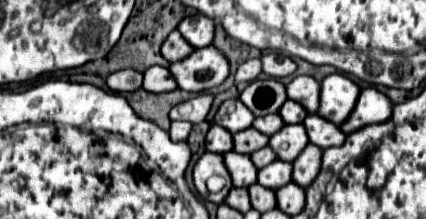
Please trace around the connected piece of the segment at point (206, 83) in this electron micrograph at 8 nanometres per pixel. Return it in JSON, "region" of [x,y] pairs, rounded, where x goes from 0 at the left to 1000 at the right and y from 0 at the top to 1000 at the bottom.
{"region":[[[481,210],[453,228],[444,265],[406,283],[397,320],[425,411],[477,420],[514,393],[538,347],[538,283],[505,210]]]}

